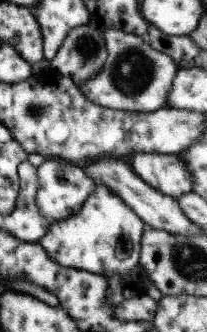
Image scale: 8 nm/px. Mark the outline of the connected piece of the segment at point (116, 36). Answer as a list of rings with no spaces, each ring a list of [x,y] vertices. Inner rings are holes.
[[[106,30],[102,38],[106,58],[95,76],[92,75],[79,86],[84,98],[102,107],[136,112],[153,111],[164,106],[172,77],[178,70],[172,59],[132,34]]]

